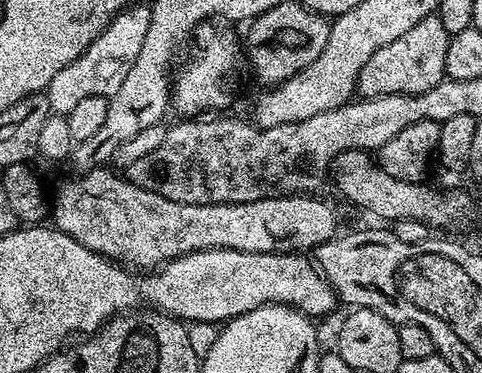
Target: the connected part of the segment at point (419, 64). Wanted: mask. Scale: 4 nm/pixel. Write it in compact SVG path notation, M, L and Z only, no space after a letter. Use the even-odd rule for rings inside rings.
M436 16L419 20L415 28L403 32L399 40L391 40L371 56L357 77L356 93L361 98L382 98L384 94L414 94L435 88L445 77L447 44L451 35Z

